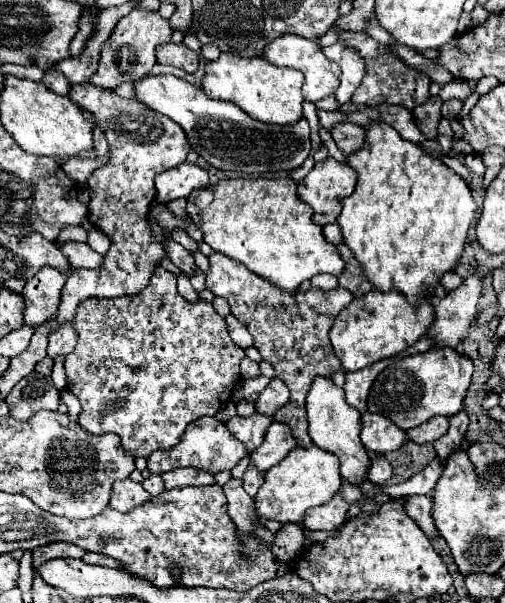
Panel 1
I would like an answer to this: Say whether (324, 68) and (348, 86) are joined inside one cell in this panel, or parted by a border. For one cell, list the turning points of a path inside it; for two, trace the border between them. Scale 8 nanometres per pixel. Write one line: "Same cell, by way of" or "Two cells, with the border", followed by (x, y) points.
Two cells, with the border (322, 49), (322, 53), (326, 55), (328, 59), (335, 61), (339, 65), (339, 70), (341, 71), (339, 85), (338, 88), (334, 91), (333, 95)

